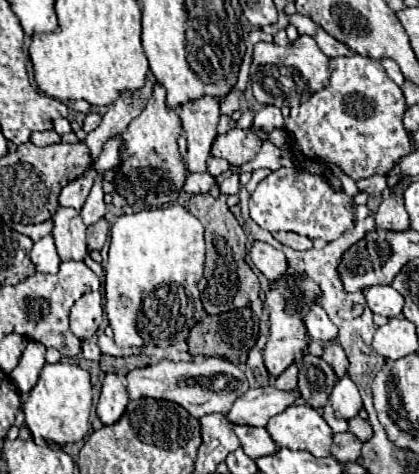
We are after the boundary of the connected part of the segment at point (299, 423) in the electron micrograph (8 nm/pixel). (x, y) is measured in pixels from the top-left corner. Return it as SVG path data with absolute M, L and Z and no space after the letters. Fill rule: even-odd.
M291 405L267 423L267 431L277 447L291 451L309 451L315 457L327 457L333 431L321 413L309 405Z

